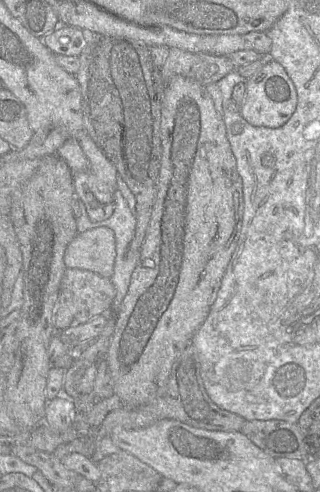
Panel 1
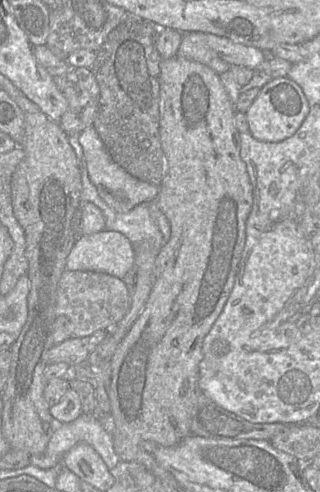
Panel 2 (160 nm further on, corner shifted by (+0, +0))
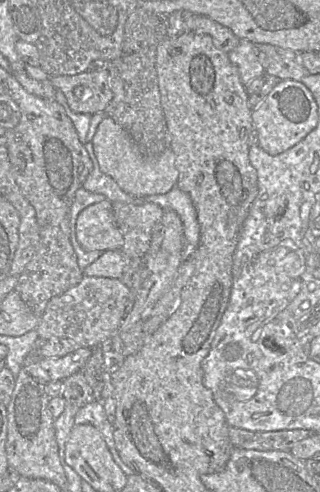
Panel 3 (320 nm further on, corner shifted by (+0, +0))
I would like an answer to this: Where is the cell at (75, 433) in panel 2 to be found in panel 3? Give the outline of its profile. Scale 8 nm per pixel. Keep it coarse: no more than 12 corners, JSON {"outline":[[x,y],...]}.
{"outline":[[91,399],[75,415],[75,425],[101,432],[114,461],[127,476],[135,473],[116,449],[113,424],[101,400]]}

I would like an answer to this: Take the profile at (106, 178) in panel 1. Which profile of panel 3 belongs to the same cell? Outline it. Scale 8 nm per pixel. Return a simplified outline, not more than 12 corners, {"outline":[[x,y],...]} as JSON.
{"outline":[[107,116],[92,145],[101,172],[135,198],[177,183],[170,147],[138,149]]}

